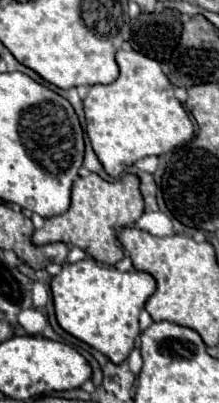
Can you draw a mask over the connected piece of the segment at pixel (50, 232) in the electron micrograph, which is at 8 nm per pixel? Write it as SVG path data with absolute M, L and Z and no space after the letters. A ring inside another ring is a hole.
M89 173L87 177L79 177L73 183L71 191L71 207L67 213L45 219L43 229L33 233L35 245L47 243L65 243L83 249L89 257L103 265L115 265L123 259L123 249L117 245L117 227L133 225L143 215L143 197L139 191L139 179L135 175L125 175L119 181L103 181L97 173Z

